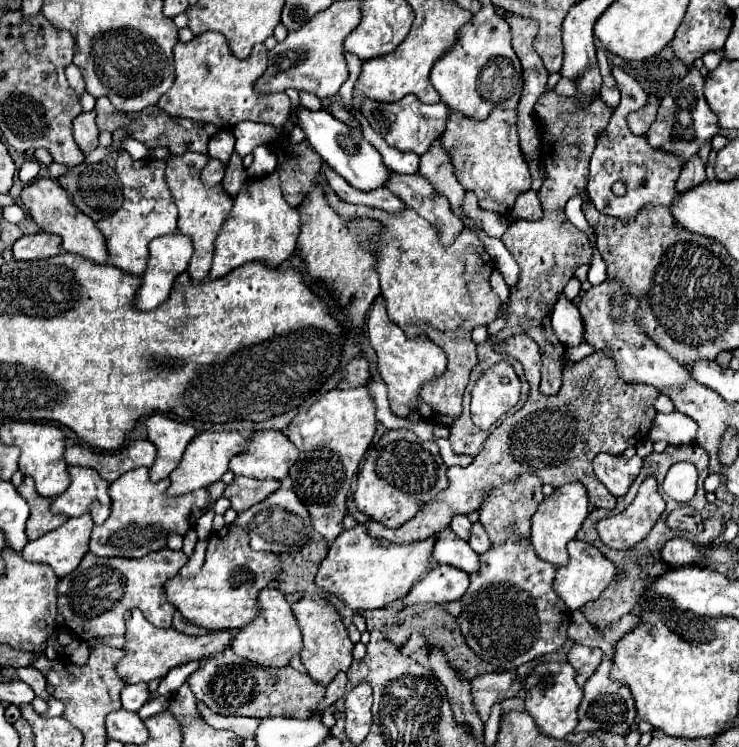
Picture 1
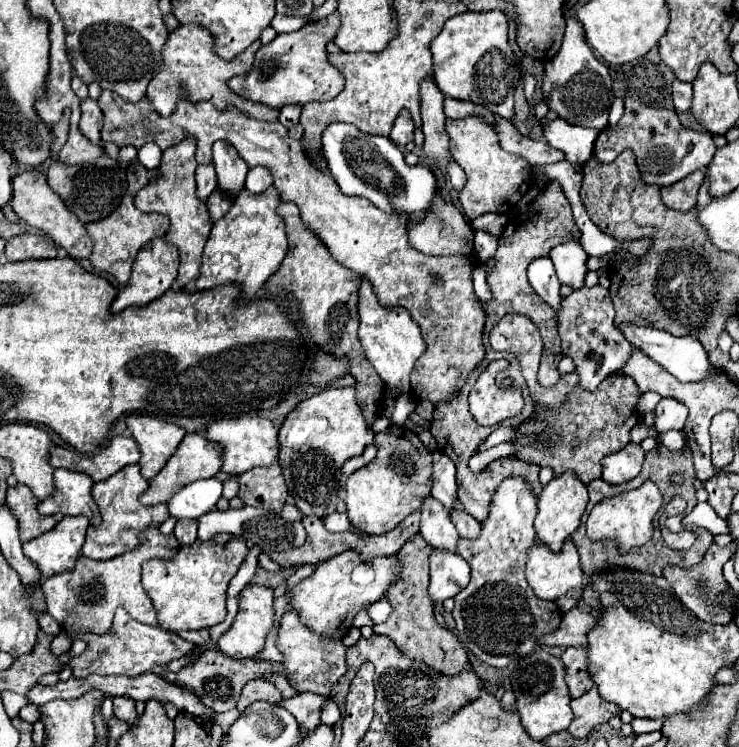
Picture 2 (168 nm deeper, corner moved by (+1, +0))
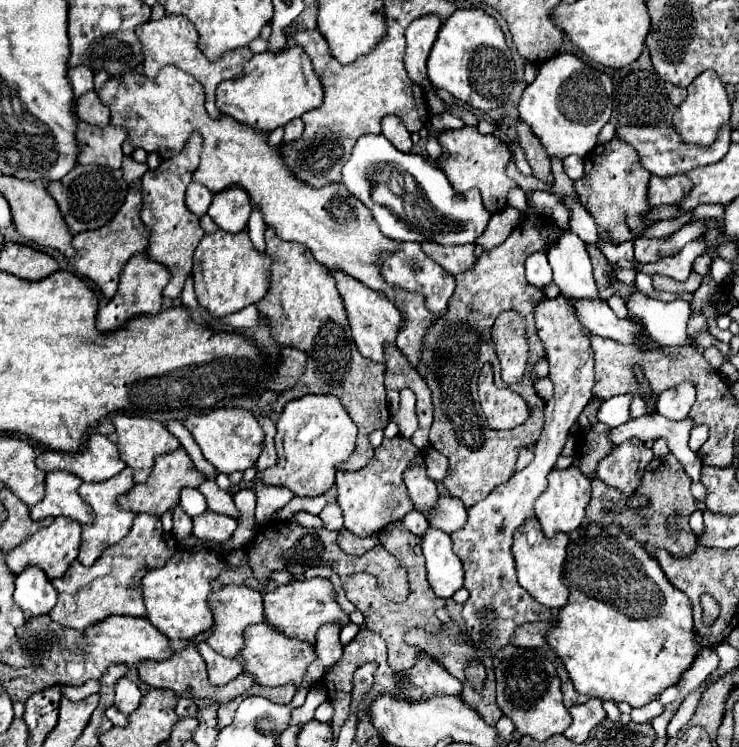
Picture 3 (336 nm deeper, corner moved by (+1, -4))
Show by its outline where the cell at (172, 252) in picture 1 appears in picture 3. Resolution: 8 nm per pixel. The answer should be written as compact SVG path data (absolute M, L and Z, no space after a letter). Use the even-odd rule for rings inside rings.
M145 254L133 256L121 272L121 282L119 282L117 294L109 302L101 304L101 308L97 312L97 330L101 334L107 334L107 332L123 328L131 318L159 314L161 300L163 300L163 288L167 282L169 282L169 270L163 264L149 260Z

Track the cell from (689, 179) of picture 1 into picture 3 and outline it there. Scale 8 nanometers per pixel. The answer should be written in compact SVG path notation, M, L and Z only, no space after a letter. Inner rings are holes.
M685 174L669 176L669 178L651 176L649 190L647 190L647 202L651 206L661 206L661 204L675 206L689 190L691 190L691 180Z

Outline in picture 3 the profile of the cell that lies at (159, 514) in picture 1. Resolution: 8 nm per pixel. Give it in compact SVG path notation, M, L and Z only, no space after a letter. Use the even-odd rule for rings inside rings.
M125 468L121 470L117 476L113 476L111 480L103 480L103 482L95 482L95 484L87 484L83 482L79 486L79 496L93 508L93 514L95 514L95 520L93 524L85 524L83 526L83 532L81 532L81 548L79 548L79 556L77 560L83 562L85 566L91 566L103 552L103 548L119 542L129 530L131 530L131 524L133 524L133 518L135 514L133 512L125 512L117 506L117 496L129 492L129 488L135 486L133 482L133 472L131 468Z

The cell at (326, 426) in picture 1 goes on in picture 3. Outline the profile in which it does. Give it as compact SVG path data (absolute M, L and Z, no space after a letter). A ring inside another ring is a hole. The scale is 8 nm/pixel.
M307 394L285 404L277 420L275 450L277 464L259 476L267 486L285 486L295 496L321 496L333 482L337 464L345 462L355 450L357 428L337 396Z

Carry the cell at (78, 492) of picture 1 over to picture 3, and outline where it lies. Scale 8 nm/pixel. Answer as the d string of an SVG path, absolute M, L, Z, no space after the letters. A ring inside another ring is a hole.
M49 472L45 476L45 498L31 506L31 520L43 520L47 516L67 516L79 524L93 522L91 506L77 494L81 480L71 472Z

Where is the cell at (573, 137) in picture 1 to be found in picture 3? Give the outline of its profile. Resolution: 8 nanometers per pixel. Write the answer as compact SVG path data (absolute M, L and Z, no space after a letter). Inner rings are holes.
M527 218L521 226L517 226L509 238L491 252L483 252L477 260L475 268L457 274L457 288L449 300L449 308L439 320L425 332L423 338L423 358L417 372L423 376L427 386L431 388L435 418L429 430L429 442L435 450L447 456L449 460L449 476L443 480L445 488L451 496L461 498L465 506L473 506L483 500L495 486L507 482L515 472L517 454L521 448L533 448L535 440L541 436L544 422L545 402L535 389L532 370L535 362L545 356L543 344L537 336L533 310L535 300L541 300L545 294L535 286L527 283L523 266L525 258L531 252L549 250L555 240L561 236L561 230L549 218ZM515 310L525 318L529 357L525 374L519 383L509 386L529 404L531 416L522 425L513 430L493 430L489 428L485 414L481 412L479 396L477 396L477 378L483 364L491 362L495 372L499 374L499 360L493 348L491 328L495 318L505 312ZM455 328L459 328L455 332Z

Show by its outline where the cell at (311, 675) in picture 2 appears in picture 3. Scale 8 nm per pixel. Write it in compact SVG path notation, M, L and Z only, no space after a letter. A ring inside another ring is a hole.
M253 624L245 632L245 646L239 652L239 660L243 664L243 674L251 674L255 684L261 686L283 686L293 682L295 686L301 684L307 666L315 660L315 648L307 642L287 638L285 634L277 632L269 624Z

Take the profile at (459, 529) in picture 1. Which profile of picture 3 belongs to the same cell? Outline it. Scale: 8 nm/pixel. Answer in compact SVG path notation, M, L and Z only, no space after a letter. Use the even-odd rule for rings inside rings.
M435 448L425 450L423 456L425 456L425 464L427 464L427 474L435 482L441 482L447 476L447 458L439 450L435 450Z

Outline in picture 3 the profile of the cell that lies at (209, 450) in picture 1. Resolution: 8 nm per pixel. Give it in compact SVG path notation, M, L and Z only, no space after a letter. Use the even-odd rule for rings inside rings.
M177 448L175 452L167 452L163 456L155 456L155 464L153 464L151 476L143 484L135 484L127 494L119 496L117 504L119 504L119 508L135 512L135 514L139 514L139 512L165 514L167 510L173 510L179 504L179 494L181 494L181 490L185 486L197 488L203 480L205 480L205 476L199 470L195 470L195 466L189 460L187 452L183 448Z

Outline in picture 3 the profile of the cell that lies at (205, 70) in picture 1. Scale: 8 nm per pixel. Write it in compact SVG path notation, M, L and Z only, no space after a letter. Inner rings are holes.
M167 14L161 20L149 20L147 24L141 24L137 28L137 36L139 36L139 42L143 44L143 56L145 56L143 72L145 72L145 76L155 76L167 64L175 64L183 72L191 74L205 90L205 106L207 106L209 116L219 116L219 110L215 106L215 88L221 82L221 78L239 76L243 72L245 64L253 56L251 50L245 46L245 48L237 48L235 52L227 52L227 56L219 58L217 62L209 62L207 56L203 56L203 52L197 48L195 26L185 16L175 16L175 14Z

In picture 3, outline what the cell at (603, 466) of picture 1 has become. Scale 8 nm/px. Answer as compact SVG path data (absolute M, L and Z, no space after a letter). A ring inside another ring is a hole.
M627 440L603 456L597 464L595 476L607 486L613 486L621 494L629 496L637 490L643 470L653 458L652 450L646 448L643 442Z

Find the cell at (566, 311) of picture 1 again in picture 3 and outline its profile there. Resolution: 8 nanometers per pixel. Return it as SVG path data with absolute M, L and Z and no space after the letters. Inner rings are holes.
M533 252L525 262L525 270L527 270L529 284L533 284L535 288L543 288L553 280L551 278L551 266L547 262L545 252Z

